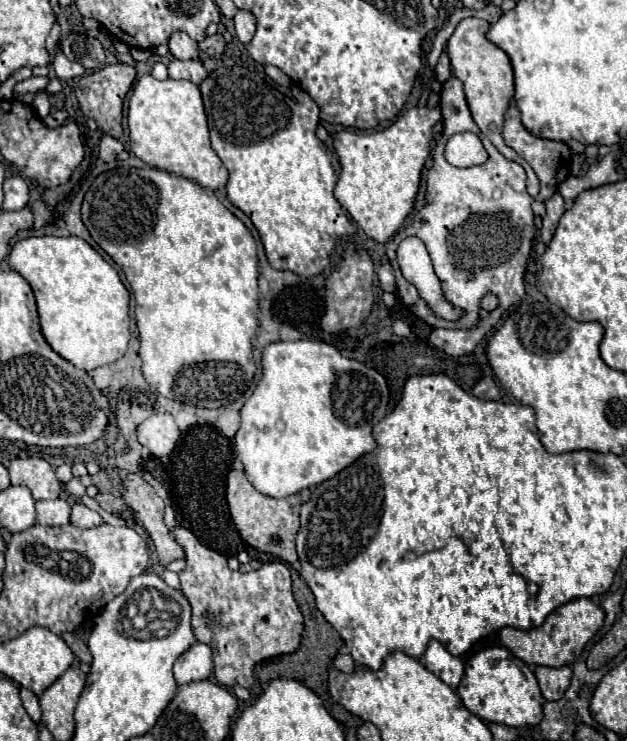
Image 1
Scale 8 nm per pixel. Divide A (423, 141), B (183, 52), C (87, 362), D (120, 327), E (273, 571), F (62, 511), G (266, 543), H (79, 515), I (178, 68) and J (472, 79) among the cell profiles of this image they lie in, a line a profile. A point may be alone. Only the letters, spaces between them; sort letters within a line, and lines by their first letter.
A
B
C D
E
F
G
H
I
J

